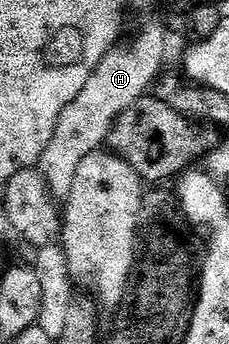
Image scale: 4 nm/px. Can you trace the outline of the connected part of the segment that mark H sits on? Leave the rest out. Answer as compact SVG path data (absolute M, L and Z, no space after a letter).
M147 23L135 35L135 40L128 47L116 46L93 69L89 81L85 81L85 89L65 105L57 127L53 129L53 141L41 153L37 170L55 197L65 197L73 185L73 177L77 177L77 165L85 161L106 144L111 125L129 105L144 98L147 91L152 90L164 70L163 58L167 55L167 35L159 23Z

